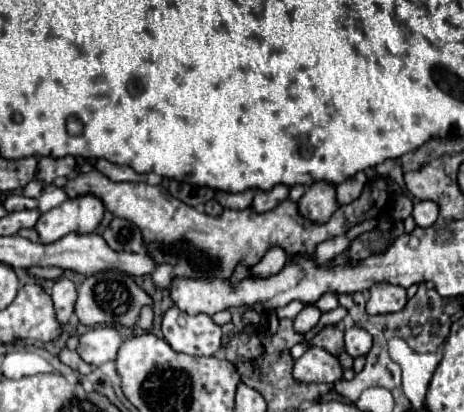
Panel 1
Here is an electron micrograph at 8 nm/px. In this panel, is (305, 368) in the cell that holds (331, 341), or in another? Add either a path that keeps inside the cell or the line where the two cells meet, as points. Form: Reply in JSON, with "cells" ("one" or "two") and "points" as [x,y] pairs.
{"cells":"two","points":[[310,346],[322,347],[322,349],[326,349],[332,355],[337,356],[345,369]]}

